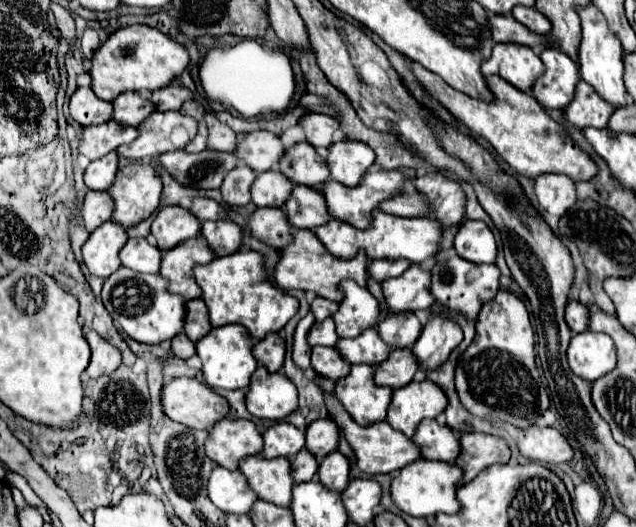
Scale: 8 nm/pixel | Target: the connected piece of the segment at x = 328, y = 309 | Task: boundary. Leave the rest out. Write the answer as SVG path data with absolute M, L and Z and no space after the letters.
M315 298L315 302L311 304L311 310L313 310L317 322L323 322L327 316L333 316L337 312L337 308L339 308L339 302L333 302L327 298Z

